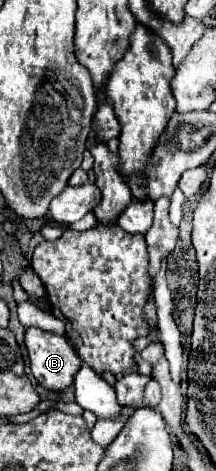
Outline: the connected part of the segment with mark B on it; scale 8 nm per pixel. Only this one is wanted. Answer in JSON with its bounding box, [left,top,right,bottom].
[24,326,82,390]

